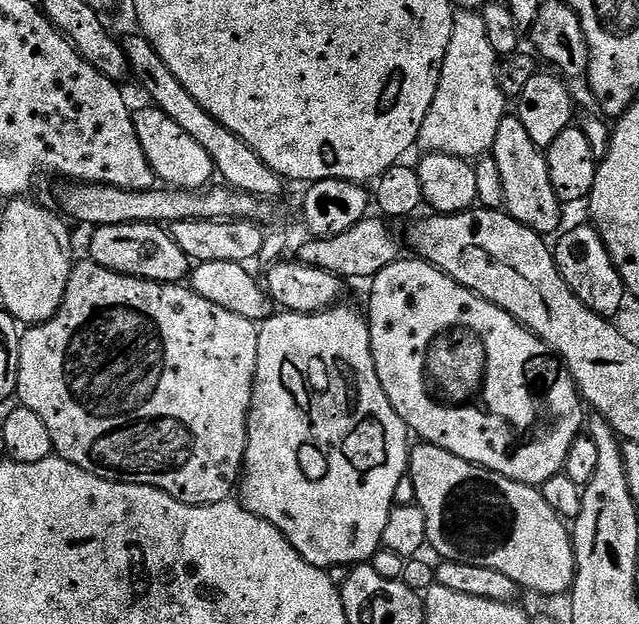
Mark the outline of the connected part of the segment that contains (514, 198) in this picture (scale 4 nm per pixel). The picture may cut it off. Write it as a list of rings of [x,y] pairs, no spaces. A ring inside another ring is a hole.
[[[508,116],[501,120],[493,157],[501,171],[501,185],[505,188],[506,213],[538,234],[558,235],[561,230],[559,225],[563,222],[564,203],[559,201],[557,192],[553,192],[546,153],[537,144],[533,144],[529,132],[525,132],[525,124],[521,124],[518,116]]]

